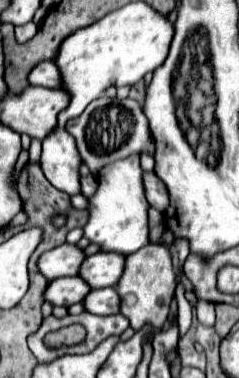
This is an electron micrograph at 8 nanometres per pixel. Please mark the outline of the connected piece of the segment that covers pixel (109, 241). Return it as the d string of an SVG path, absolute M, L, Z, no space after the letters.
M138 154L128 156L126 160L118 160L114 164L108 164L106 168L102 168L96 176L98 180L98 188L96 194L88 198L88 222L82 228L84 230L84 238L90 240L90 244L98 244L100 250L110 250L110 252L118 252L118 254L132 254L136 250L140 250L142 246L148 244L148 200L144 196L144 186L142 186L142 168L140 168L140 160Z

